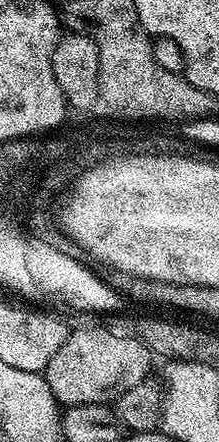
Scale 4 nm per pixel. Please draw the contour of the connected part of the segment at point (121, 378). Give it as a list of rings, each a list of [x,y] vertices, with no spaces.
[[[74,329],[49,359],[42,377],[60,406],[114,402],[126,389],[148,380],[153,354],[136,337],[107,329]]]

